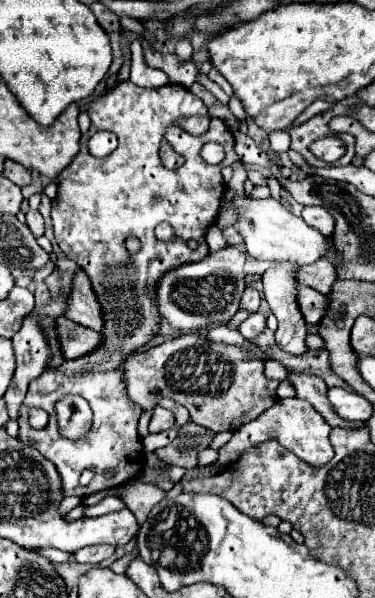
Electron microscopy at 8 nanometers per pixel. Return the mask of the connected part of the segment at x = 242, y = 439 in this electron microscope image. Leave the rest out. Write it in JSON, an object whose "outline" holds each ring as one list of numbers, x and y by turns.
{"outline":[[299,398,277,400,267,412,263,412,263,416,257,416,255,420,243,424,243,428,237,428,233,432,231,440,223,448,219,448,219,464,227,466,239,460,239,456,247,452,247,448,259,446,261,442,267,442,267,440,277,440,281,446,285,446,287,450,291,450,295,456,309,462,311,466,323,466,333,458,329,432,331,432,331,426,323,420,323,416,311,404]]}

